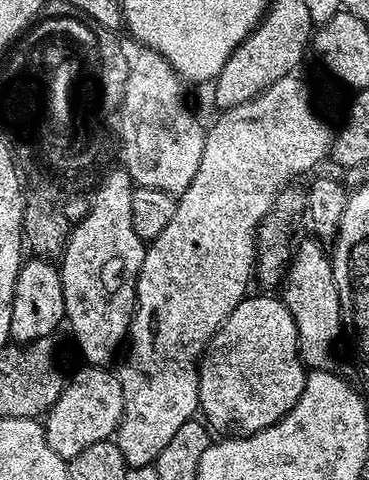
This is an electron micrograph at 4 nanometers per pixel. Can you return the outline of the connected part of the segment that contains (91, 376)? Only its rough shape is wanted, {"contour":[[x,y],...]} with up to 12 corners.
{"contour":[[82,366],[44,416],[47,445],[71,460],[113,439],[123,389]]}

